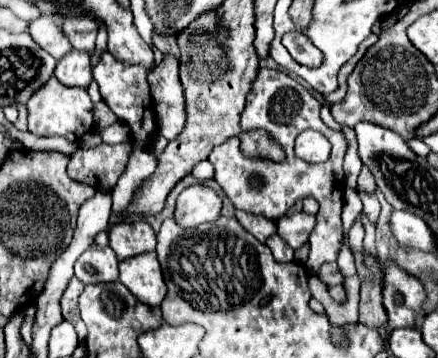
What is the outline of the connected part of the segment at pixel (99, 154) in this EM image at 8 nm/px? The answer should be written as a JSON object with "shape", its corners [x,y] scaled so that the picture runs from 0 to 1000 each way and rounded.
{"shape":[[[231,399],[217,416],[176,416],[158,450],[158,494],[217,522],[221,534],[253,534],[267,511],[267,494],[290,461],[299,399],[240,405]]]}

